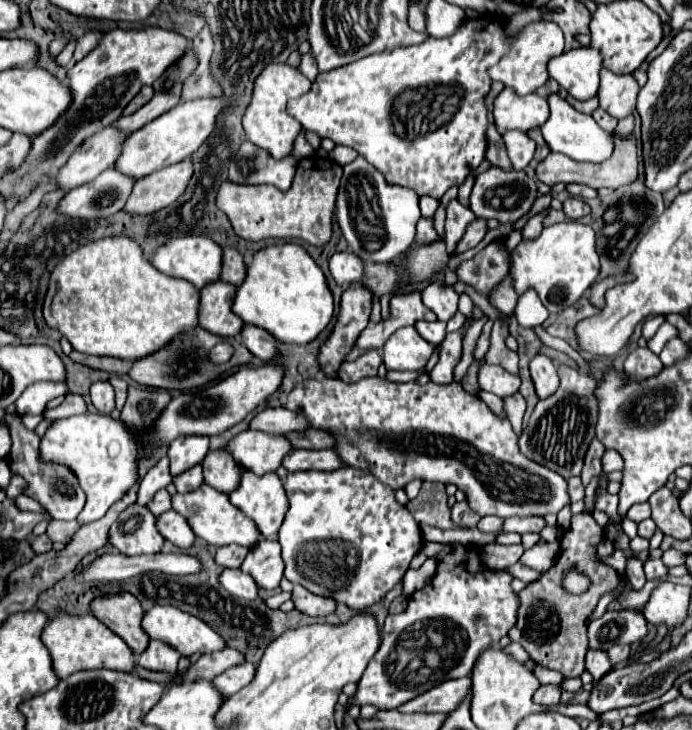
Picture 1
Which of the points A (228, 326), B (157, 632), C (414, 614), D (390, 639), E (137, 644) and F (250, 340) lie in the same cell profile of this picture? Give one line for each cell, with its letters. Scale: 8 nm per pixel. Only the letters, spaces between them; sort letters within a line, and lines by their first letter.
A
B
C D
E
F

